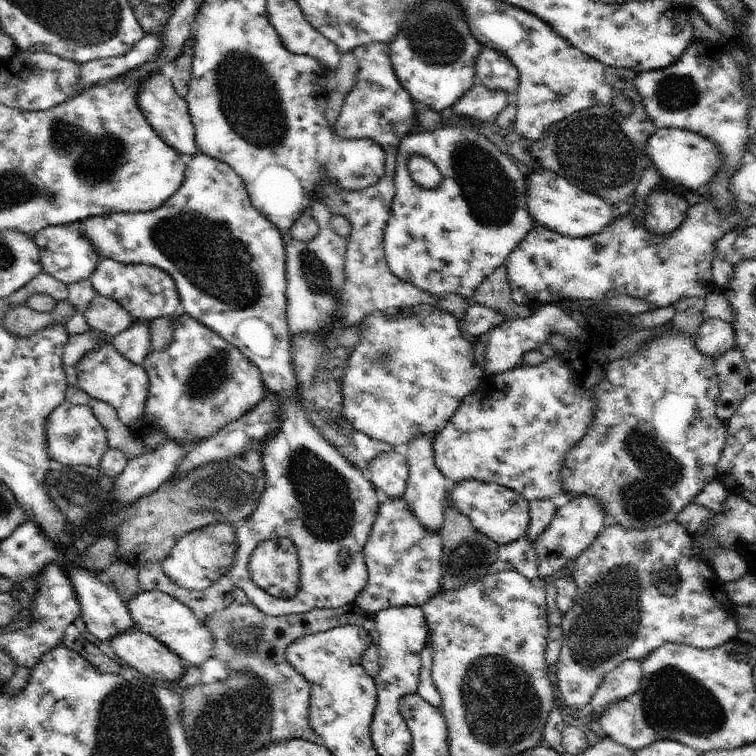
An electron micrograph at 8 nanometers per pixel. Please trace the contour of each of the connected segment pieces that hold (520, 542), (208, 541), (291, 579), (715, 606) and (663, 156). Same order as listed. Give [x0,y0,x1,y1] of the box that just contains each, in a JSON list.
[[487,537,538,580],[161,522,238,591],[249,539,299,599],[555,520,741,710],[646,127,723,192]]

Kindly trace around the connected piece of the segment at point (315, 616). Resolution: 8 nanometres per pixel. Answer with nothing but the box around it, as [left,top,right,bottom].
[203,601,374,744]

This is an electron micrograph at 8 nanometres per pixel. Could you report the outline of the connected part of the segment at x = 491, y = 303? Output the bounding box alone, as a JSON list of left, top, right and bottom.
[471,263,534,320]

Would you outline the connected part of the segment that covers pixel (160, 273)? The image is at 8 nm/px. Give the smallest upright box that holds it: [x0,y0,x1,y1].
[88,258,181,320]

